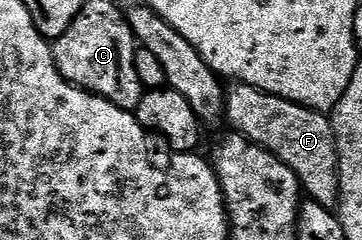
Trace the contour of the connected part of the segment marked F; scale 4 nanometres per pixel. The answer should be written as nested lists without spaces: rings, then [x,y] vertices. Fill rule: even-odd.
[[[234,83],[226,89],[226,116],[227,122],[231,121],[233,132],[242,134],[243,137],[263,145],[269,153],[276,155],[298,177],[303,194],[309,200],[327,207],[338,204],[338,143],[334,135],[331,118],[325,112],[316,109],[305,109],[303,105],[294,105],[290,101],[280,99],[271,93],[260,91],[251,85]]]

